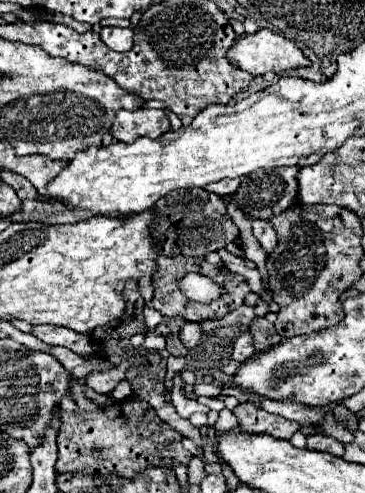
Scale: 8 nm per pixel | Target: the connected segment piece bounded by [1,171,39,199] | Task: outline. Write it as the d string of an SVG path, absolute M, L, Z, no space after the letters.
M1 171L1 181L13 187L19 199L39 199L39 193L35 191L35 187L21 175L13 175L11 171Z

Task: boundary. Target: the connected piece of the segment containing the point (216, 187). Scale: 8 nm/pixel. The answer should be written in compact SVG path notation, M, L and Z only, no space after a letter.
M223 179L223 181L217 181L217 183L209 183L205 189L225 197L225 195L231 195L237 187L239 187L239 179Z

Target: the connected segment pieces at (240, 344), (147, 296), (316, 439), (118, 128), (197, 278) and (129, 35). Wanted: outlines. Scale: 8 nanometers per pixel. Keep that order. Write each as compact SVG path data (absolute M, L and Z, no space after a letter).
M245 331L245 333L235 341L235 349L233 349L233 355L231 355L231 357L241 363L241 361L249 359L253 353L255 353L255 349L253 349L253 343L251 343L251 333Z
M141 277L141 279L139 279L139 291L145 301L145 305L152 308L153 305L151 300L153 297L154 287L151 277Z
M319 433L307 437L307 449L331 453L331 455L335 455L335 457L341 457L341 455L345 453L343 443L339 443L337 439L333 439L333 437L329 437L329 435L319 435Z
M137 109L137 111L119 111L111 127L111 135L117 141L135 141L139 137L161 137L171 129L165 111L159 109Z
M187 273L179 281L179 287L189 299L193 299L197 303L211 303L225 293L225 289L219 283L215 283L213 279L205 277L205 275L199 275L199 273Z
M103 27L101 39L113 51L129 51L133 47L133 29L121 27Z

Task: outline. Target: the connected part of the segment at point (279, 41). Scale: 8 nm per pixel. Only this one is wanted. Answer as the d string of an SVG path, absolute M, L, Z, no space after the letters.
M261 29L237 39L237 43L229 49L229 61L251 75L263 75L267 71L283 73L287 69L311 65L295 43L271 29Z

